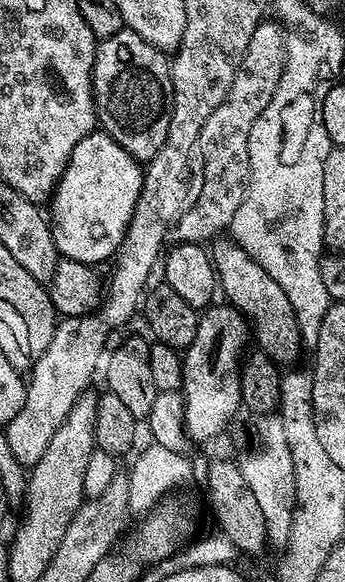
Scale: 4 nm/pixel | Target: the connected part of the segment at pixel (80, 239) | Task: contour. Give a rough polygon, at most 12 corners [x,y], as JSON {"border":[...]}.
{"border":[[90,131],[49,200],[64,259],[123,244],[144,168]]}

